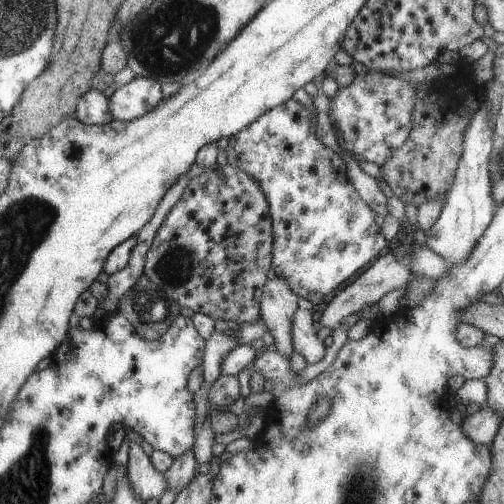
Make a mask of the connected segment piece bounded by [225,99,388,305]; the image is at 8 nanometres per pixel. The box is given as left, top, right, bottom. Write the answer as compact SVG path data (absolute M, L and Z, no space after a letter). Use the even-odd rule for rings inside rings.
M288 99L261 114L254 122L229 137L225 152L227 164L237 166L259 182L267 200L273 224L271 277L285 278L289 288L318 305L332 290L345 282L357 270L386 251L380 227L375 224L371 208L359 198L349 184L345 164L335 153L325 148L315 136L316 118L299 102Z

